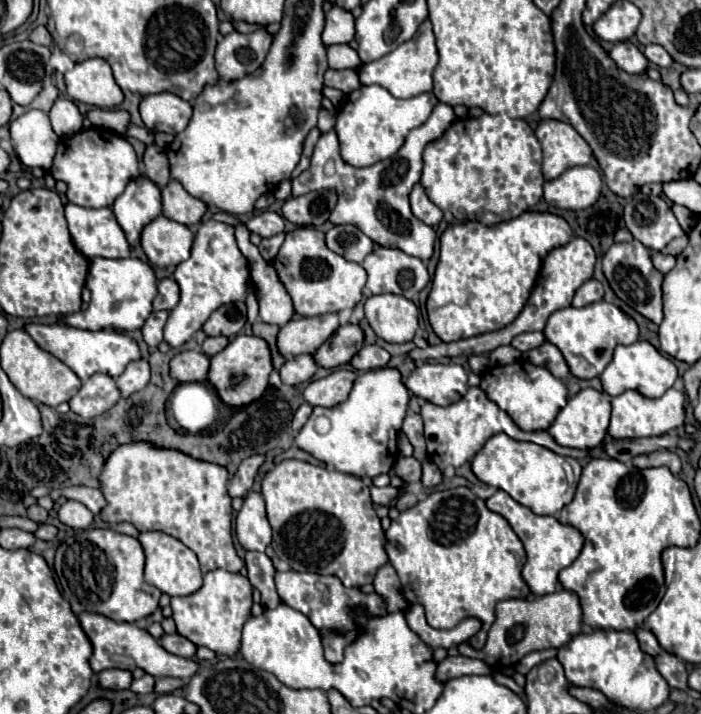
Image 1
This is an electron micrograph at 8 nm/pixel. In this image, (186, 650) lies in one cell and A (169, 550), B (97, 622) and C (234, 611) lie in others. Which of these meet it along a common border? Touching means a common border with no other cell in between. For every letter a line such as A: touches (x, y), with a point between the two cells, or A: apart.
A: apart
B: touches (173, 653)
C: touches (187, 639)

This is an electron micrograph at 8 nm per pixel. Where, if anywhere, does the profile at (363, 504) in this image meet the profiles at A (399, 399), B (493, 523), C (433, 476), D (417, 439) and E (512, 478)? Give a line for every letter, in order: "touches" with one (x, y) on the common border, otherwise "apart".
A: touches (346, 473)
B: touches (387, 554)
C: apart
D: apart
E: apart

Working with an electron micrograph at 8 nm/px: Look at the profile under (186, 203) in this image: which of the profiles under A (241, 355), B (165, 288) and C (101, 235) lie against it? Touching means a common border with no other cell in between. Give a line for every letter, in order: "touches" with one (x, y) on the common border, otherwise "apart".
A: apart
B: apart
C: apart

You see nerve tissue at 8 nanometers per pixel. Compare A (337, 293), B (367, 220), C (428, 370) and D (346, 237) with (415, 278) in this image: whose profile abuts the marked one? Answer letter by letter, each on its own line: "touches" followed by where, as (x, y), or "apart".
A: touches (366, 277)
B: touches (401, 250)
C: apart
D: touches (367, 255)

